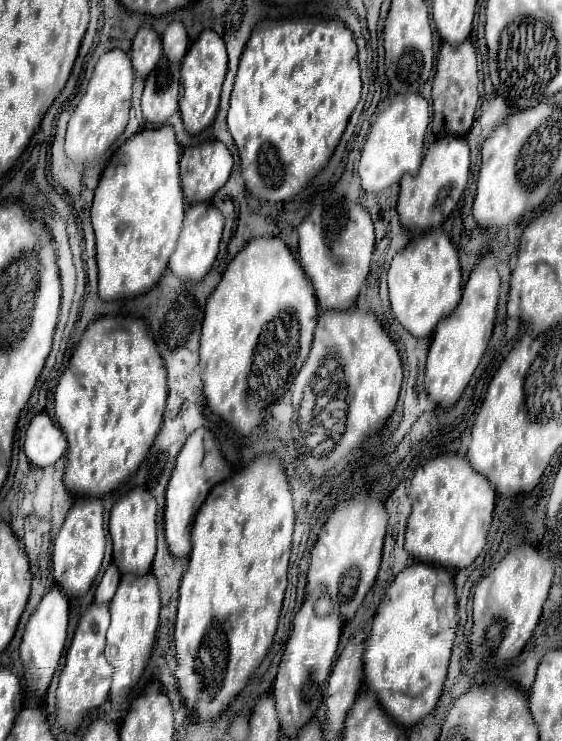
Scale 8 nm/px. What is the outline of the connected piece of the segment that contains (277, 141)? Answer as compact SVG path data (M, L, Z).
M318 20L312 32L304 36L300 22L260 22L242 54L228 112L228 130L240 152L242 178L248 192L268 202L288 202L302 192L332 158L348 118L360 100L360 90L357 45L352 32L342 22Z

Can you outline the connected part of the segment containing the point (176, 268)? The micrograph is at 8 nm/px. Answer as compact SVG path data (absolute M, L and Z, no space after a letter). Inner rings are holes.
M200 202L198 206L190 206L184 216L184 226L182 226L182 234L178 240L178 248L170 256L170 266L168 266L170 272L178 278L200 282L216 260L220 238L222 238L222 226L224 226L222 212L214 208L210 202Z

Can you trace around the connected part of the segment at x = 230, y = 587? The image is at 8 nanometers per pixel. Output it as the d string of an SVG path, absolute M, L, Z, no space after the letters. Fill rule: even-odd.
M260 456L252 464L248 464L242 472L234 474L232 478L220 482L214 486L206 498L206 502L200 506L194 528L192 528L192 554L188 562L188 570L182 578L180 586L180 602L178 602L178 618L176 618L176 632L174 632L174 644L176 644L176 662L178 668L174 672L178 690L182 694L184 706L190 710L190 716L194 720L214 720L218 718L236 698L238 694L246 688L252 672L260 666L264 660L268 648L272 646L276 628L278 628L278 616L282 610L282 600L284 600L284 590L286 590L286 570L288 570L288 558L290 558L290 544L292 544L292 530L294 530L294 508L292 508L292 492L288 478L284 474L284 468L276 456Z

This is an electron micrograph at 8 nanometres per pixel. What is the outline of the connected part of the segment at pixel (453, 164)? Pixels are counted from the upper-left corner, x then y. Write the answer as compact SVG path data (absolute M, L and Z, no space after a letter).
M438 138L426 150L422 160L422 170L416 176L406 174L400 182L398 214L406 230L430 230L444 222L444 218L454 210L460 196L464 194L470 174L470 148L464 138Z

